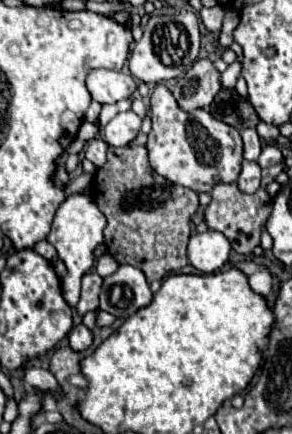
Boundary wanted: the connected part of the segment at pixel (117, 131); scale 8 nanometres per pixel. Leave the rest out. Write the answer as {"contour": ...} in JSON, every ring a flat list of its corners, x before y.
{"contour":[[134,111,118,113,106,127,104,127,104,139,110,147,124,147,136,139,140,133,142,119]]}

